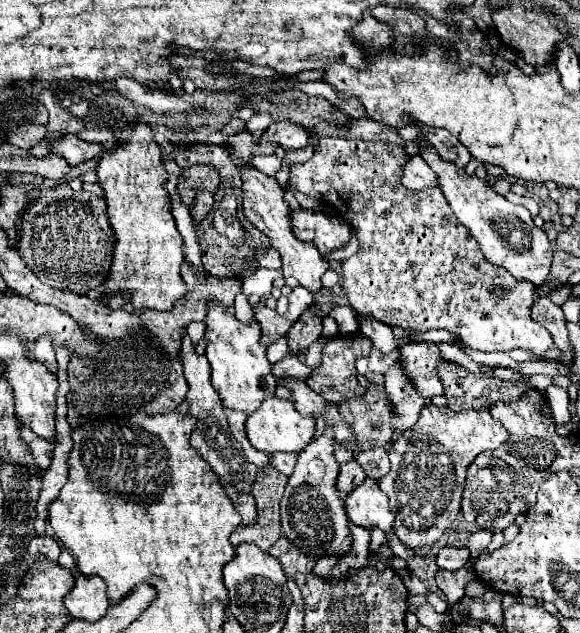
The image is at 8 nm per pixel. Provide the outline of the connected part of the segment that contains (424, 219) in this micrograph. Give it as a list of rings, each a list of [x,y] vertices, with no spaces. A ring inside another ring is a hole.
[[[325,137],[325,139],[321,139],[319,141],[319,145],[317,145],[317,149],[315,149],[315,155],[311,157],[311,161],[307,161],[307,163],[303,163],[303,165],[291,165],[291,173],[289,173],[289,187],[293,187],[293,189],[297,189],[297,191],[301,191],[301,193],[305,193],[305,195],[309,195],[309,197],[313,197],[313,199],[317,199],[317,201],[321,201],[321,203],[329,203],[329,205],[333,205],[337,211],[339,211],[339,215],[347,221],[347,225],[353,229],[353,233],[355,233],[355,237],[357,237],[357,241],[359,241],[359,251],[353,255],[353,257],[349,257],[349,259],[345,259],[343,261],[343,269],[341,269],[341,287],[343,287],[343,291],[347,291],[347,301],[349,301],[349,305],[351,305],[351,309],[355,311],[355,315],[357,315],[357,319],[375,319],[375,321],[379,321],[379,323],[385,323],[385,325],[389,325],[389,327],[405,327],[405,329],[413,329],[413,331],[427,331],[427,329],[447,329],[447,331],[453,331],[453,333],[457,333],[459,337],[461,337],[461,341],[467,345],[467,347],[471,347],[471,349],[479,349],[479,351],[511,351],[511,349],[527,349],[527,351],[531,351],[537,359],[543,355],[543,351],[547,351],[549,347],[551,347],[551,335],[549,335],[549,331],[545,329],[545,327],[541,327],[539,323],[535,323],[535,321],[531,321],[531,305],[533,305],[533,297],[535,297],[535,287],[531,287],[531,283],[525,283],[525,281],[517,281],[517,279],[513,279],[511,275],[507,275],[507,271],[503,271],[503,267],[497,267],[497,265],[493,265],[493,263],[489,263],[487,259],[485,259],[485,255],[479,251],[479,243],[471,237],[471,233],[467,231],[467,227],[463,227],[457,219],[455,219],[455,215],[453,215],[453,211],[451,211],[451,207],[449,207],[449,203],[447,203],[447,199],[445,199],[445,195],[441,193],[441,189],[427,189],[427,191],[411,191],[411,189],[407,189],[407,187],[403,187],[403,183],[401,183],[401,179],[399,179],[399,171],[403,171],[403,163],[407,163],[407,151],[403,149],[403,147],[399,147],[399,145],[393,145],[393,143],[383,143],[383,141],[375,141],[375,143],[371,143],[371,141],[359,141],[359,139],[343,139],[343,137]],[[495,289],[501,289],[503,291],[503,295],[493,295],[493,291]]]

